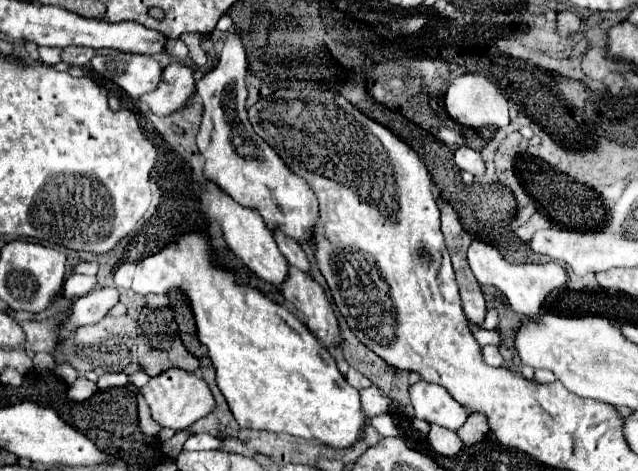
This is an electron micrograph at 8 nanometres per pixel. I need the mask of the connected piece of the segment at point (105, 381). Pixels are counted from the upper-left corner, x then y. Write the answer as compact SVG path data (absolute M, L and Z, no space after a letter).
M108 373L108 375L102 375L102 377L98 379L98 387L100 387L100 389L122 387L122 385L126 385L126 383L128 383L128 379L126 379L124 373Z

